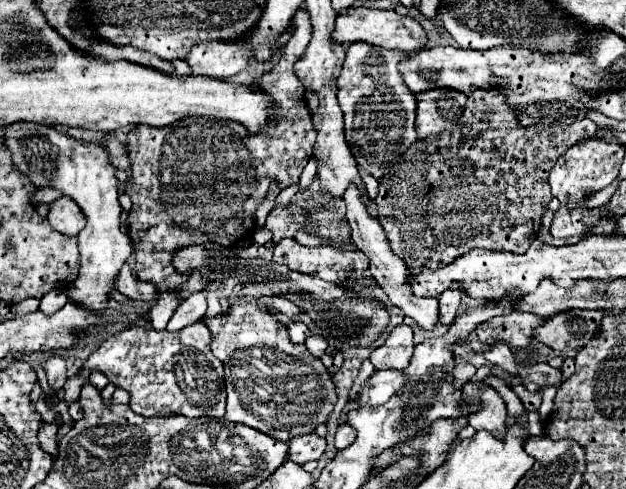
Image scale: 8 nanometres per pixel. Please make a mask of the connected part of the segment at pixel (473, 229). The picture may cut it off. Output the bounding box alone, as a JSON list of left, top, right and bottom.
[375,89,597,269]

